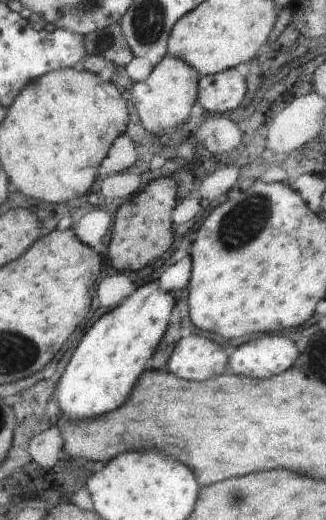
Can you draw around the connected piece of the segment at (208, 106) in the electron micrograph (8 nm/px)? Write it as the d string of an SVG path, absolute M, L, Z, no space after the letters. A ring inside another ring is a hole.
M230 69L198 80L198 102L210 115L223 115L241 106L247 92L245 78Z

